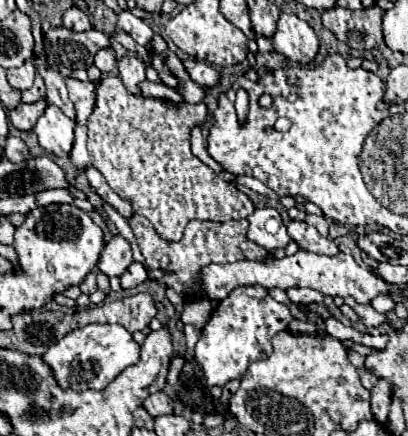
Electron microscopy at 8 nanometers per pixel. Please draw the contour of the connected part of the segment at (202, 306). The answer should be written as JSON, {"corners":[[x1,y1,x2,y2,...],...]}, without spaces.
{"corners":[[200,298,200,300,192,300,184,304,182,322,192,324,202,330,204,324,208,324,208,316,212,316,212,304,208,298]]}

